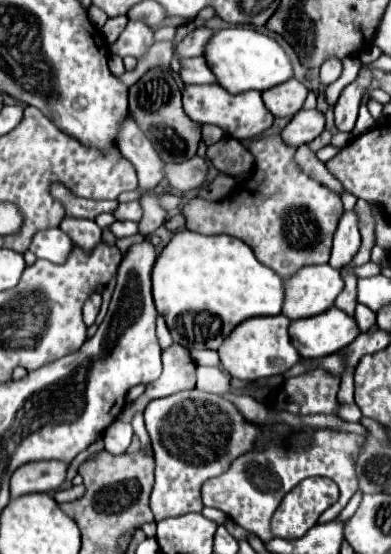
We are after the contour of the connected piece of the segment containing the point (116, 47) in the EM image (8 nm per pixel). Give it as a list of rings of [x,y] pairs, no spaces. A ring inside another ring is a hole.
[[[129,20],[119,40],[111,44],[111,52],[119,56],[143,56],[145,50],[153,44],[153,30],[141,20]]]

